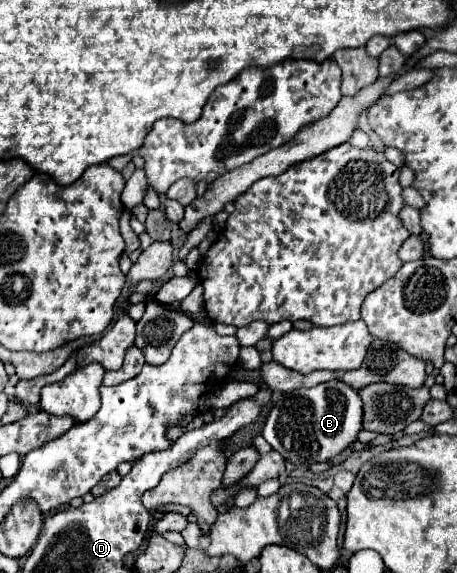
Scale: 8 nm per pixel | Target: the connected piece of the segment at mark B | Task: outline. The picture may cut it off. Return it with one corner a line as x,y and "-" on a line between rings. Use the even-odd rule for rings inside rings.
341,380
317,384
313,388
293,390
271,408
263,426
263,438
285,460
297,466
309,466
311,462
325,462
355,442
361,430
361,398

